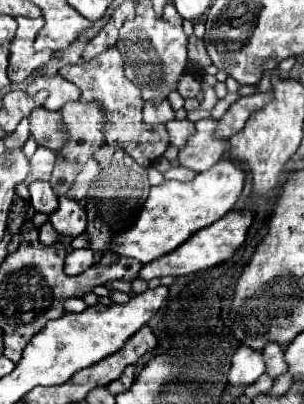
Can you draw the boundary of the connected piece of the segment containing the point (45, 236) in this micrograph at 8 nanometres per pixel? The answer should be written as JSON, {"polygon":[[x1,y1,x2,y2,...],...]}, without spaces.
{"polygon":[[44,223,42,227,40,227,40,241,44,243,44,245,52,245,52,243,56,243,58,241,58,233,56,233,56,229,50,225,50,223]]}

